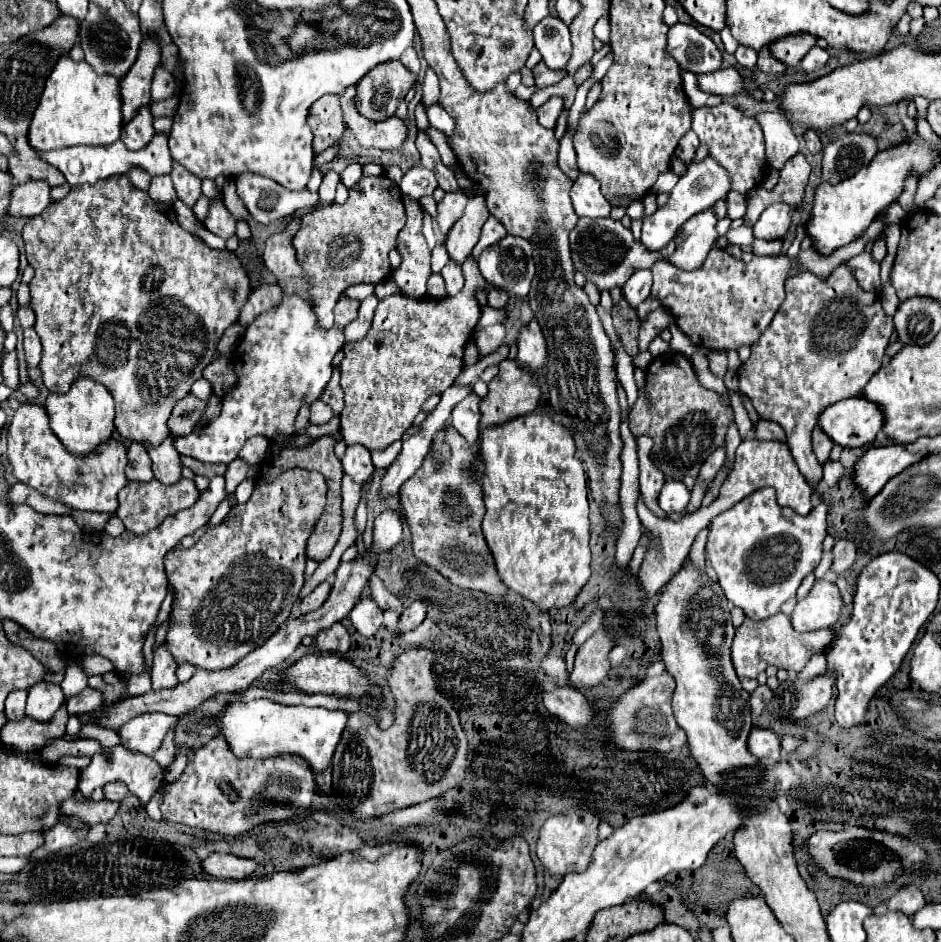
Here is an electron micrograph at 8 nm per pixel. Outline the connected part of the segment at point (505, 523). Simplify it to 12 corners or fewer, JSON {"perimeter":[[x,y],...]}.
{"perimeter":[[544,414],[482,430],[482,530],[540,610],[590,578],[588,484]]}

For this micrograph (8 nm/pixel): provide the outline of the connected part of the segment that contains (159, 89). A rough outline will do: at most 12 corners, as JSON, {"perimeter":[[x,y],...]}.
{"perimeter":[[162,66],[154,72],[152,100],[176,96],[176,78]]}

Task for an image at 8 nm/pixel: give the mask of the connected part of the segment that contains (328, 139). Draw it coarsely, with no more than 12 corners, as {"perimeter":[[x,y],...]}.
{"perimeter":[[338,96],[312,104],[308,124],[314,152],[326,150],[344,134]]}

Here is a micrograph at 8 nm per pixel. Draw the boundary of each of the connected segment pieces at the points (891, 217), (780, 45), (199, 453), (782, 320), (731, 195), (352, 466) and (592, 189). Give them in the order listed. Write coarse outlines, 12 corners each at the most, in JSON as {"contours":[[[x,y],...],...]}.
{"contours":[[[897,203],[890,205],[884,224],[899,224],[907,212]],[[812,34],[776,40],[770,50],[786,66],[798,66],[816,44]],[[286,294],[246,328],[222,414],[176,450],[230,464],[250,436],[290,436],[342,346]],[[846,264],[800,272],[740,366],[812,488],[812,430],[858,396],[892,332]],[[730,190],[726,196],[728,218],[742,218],[746,194]],[[362,444],[346,448],[344,472],[364,484],[374,472],[370,450]],[[594,176],[572,186],[578,216],[609,217],[611,205]]]}

